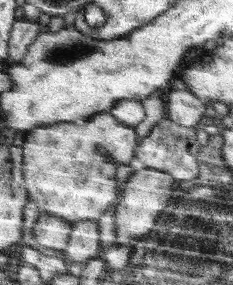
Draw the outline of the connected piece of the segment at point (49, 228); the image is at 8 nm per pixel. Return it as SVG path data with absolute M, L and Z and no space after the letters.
M42 213L33 233L39 244L63 252L70 246L74 224L62 217Z

